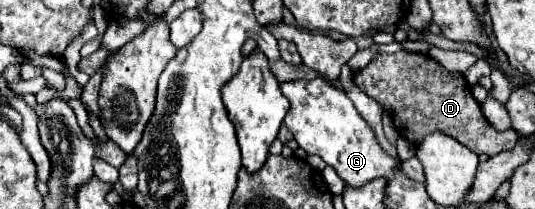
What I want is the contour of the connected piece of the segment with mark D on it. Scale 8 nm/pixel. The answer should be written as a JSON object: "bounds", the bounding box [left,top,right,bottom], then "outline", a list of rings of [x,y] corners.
{"bounds":[352,50,516,156],"outline":[[[402,50],[390,58],[386,52],[378,52],[366,68],[352,74],[352,82],[372,100],[376,100],[392,118],[394,128],[412,146],[418,146],[428,134],[444,132],[476,154],[494,156],[496,152],[510,150],[516,144],[516,130],[508,128],[498,132],[484,118],[480,104],[468,90],[468,82],[458,72],[448,72],[430,56]]]}

